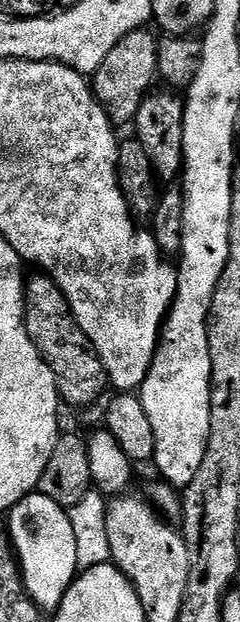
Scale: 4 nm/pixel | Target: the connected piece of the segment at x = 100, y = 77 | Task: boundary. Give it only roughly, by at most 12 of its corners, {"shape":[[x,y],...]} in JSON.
{"shape":[[133,30],[91,89],[112,125],[130,125],[159,75],[160,37]]}

